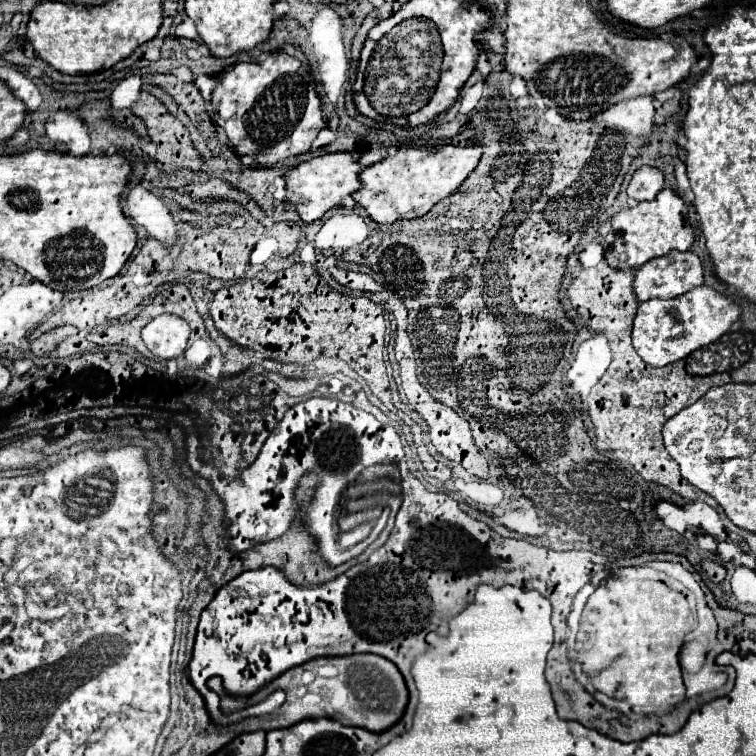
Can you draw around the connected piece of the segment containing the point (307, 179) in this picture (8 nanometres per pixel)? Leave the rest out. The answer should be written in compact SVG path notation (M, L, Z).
M330 152L312 158L308 162L300 162L298 166L294 166L290 172L284 174L288 200L296 206L296 212L304 222L320 220L330 208L338 206L340 200L344 200L348 194L354 194L362 188L358 180L360 170L362 164L352 156L352 152Z

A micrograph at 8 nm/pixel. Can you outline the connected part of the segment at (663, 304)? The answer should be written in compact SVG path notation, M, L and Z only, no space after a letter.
M698 286L692 292L672 300L642 302L632 330L632 342L638 356L650 366L666 366L684 360L690 352L716 342L740 316L740 306L724 298L710 286Z

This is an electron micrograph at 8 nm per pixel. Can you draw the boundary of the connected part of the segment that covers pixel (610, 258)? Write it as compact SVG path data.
M668 188L658 192L654 202L640 202L634 208L618 212L610 220L612 226L604 240L604 260L612 268L622 268L622 264L638 268L656 256L668 256L674 250L686 252L694 242L694 230L686 220L686 212L688 208L682 198Z

